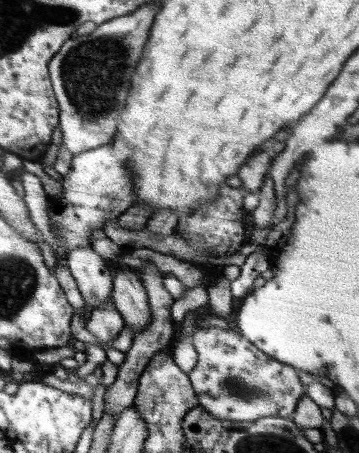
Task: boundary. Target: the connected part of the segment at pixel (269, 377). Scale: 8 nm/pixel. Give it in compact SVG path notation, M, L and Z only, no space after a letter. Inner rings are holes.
M200 323L192 334L194 349L197 351L197 364L187 375L196 391L197 402L202 409L218 419L234 421L258 421L262 417L290 418L305 396L304 388L296 374L297 368L288 366L280 360L270 357L261 348L254 346L237 331L208 327Z

